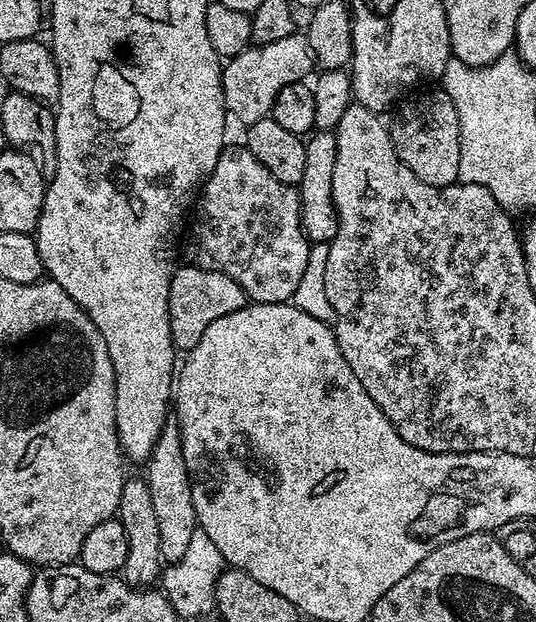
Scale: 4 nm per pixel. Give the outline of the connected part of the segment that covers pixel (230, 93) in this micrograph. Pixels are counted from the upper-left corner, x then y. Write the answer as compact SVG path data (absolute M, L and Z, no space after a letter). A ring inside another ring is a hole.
M302 33L285 36L285 40L273 40L268 46L248 46L223 66L223 95L228 115L232 119L240 118L243 124L268 117L277 92L281 92L285 84L304 81L310 70L313 70L311 49Z

